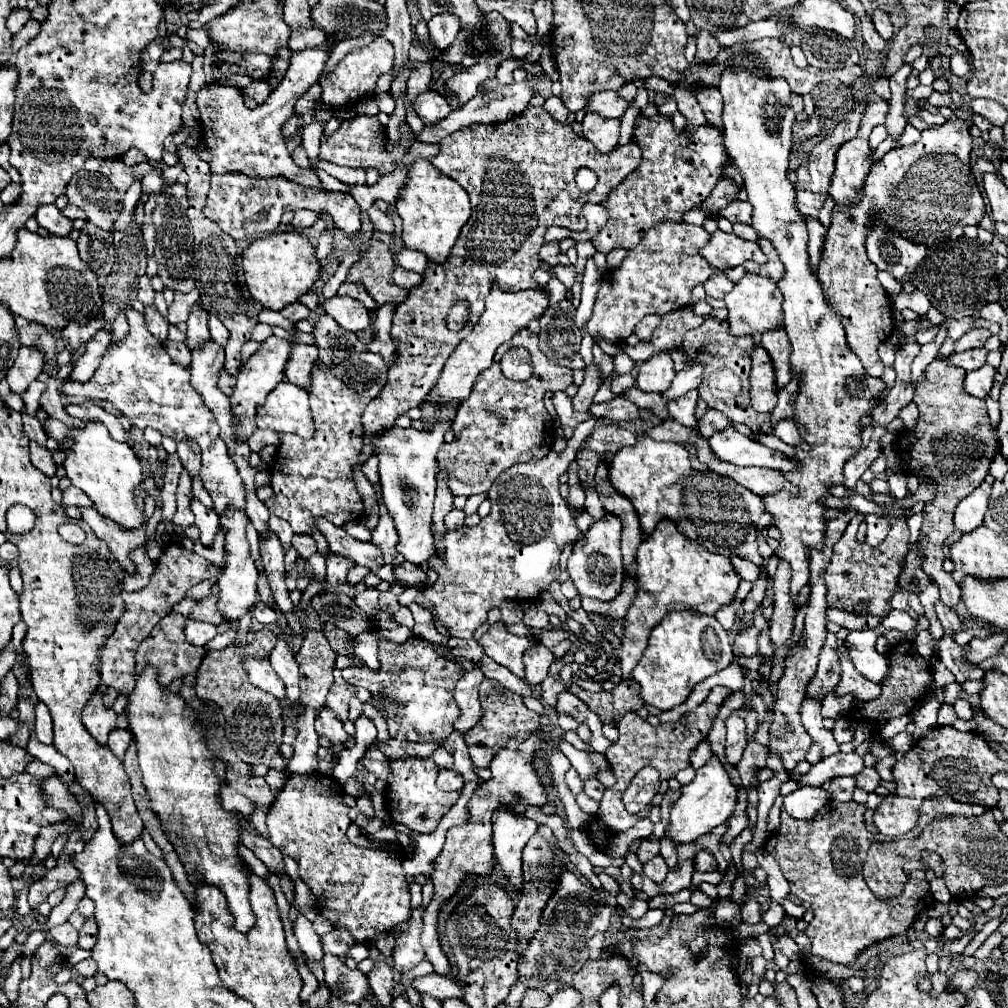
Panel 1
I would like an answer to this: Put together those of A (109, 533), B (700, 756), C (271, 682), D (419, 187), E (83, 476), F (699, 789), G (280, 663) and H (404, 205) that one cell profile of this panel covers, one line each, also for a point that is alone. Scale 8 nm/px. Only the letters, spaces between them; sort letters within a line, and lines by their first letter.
A
B
C
D H
E
F
G

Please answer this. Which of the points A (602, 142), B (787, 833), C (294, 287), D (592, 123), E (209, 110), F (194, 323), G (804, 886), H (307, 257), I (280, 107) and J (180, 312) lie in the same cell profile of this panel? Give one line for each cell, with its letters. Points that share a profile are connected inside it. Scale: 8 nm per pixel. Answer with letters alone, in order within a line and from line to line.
A D
B G
C H
E I
F
J

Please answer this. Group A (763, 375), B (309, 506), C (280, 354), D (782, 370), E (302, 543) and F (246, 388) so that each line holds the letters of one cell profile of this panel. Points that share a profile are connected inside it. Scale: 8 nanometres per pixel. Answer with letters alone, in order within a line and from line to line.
A
B
C F
D
E

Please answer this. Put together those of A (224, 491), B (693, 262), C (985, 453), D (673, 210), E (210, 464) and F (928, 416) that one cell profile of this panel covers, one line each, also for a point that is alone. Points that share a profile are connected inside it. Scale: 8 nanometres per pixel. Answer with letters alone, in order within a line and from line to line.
A E
B
C F
D

